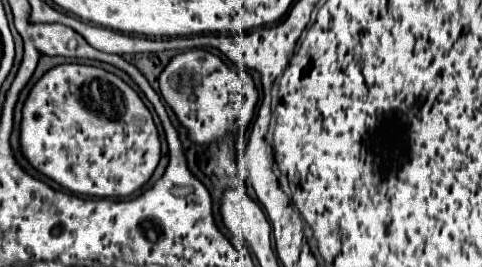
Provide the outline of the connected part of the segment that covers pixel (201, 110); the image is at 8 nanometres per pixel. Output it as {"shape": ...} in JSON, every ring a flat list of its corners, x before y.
{"shape":[[191,49,175,55,163,69,159,85,163,99,189,129,189,139,197,145,211,145,225,137,231,127,246,131,255,115,257,89,251,75,227,67,217,55,205,49]]}

